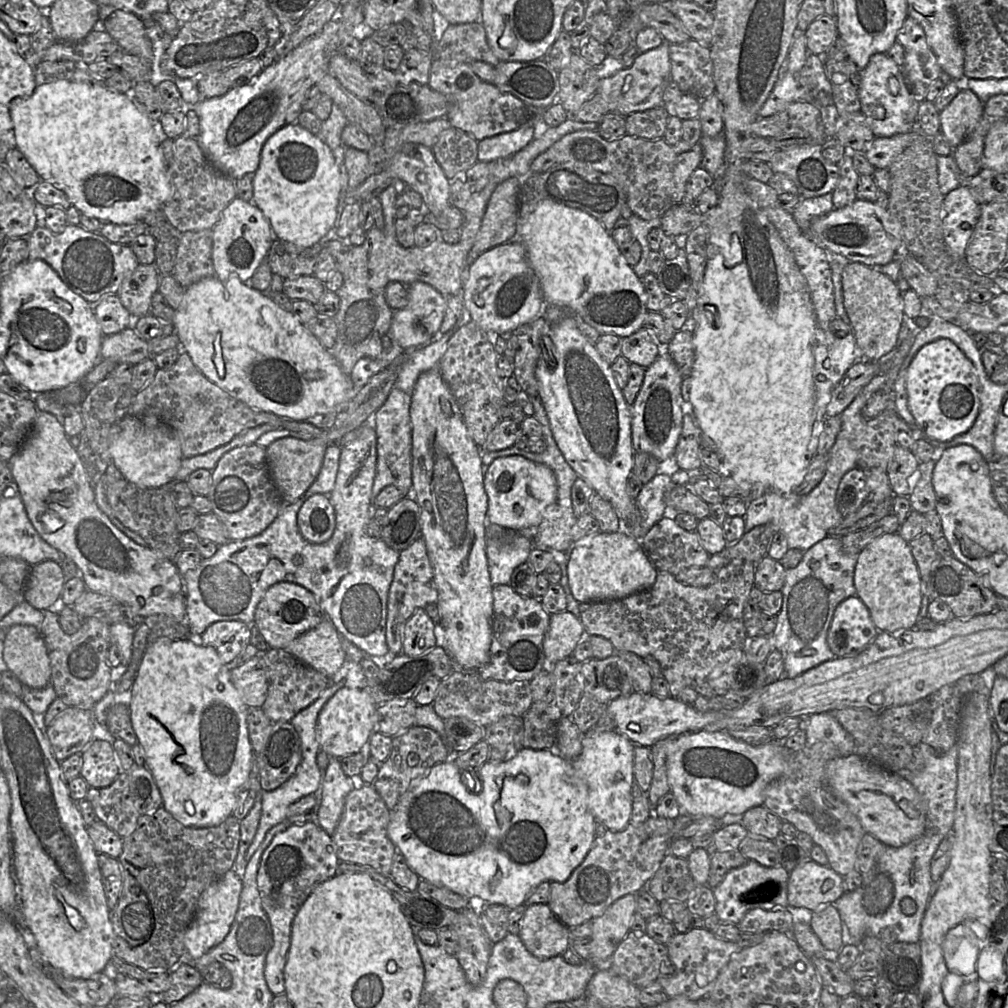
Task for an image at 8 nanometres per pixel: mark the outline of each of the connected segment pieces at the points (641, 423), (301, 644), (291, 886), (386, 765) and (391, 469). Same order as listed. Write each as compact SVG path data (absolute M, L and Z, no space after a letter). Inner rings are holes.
M667 352L662 353L646 369L641 389L631 406L634 454L645 452L660 462L673 457L682 430L683 377Z
M329 619L295 638L284 650L307 666L334 677L345 660L341 635Z
M316 822L291 825L273 838L261 857L257 886L273 932L273 943L265 960L264 976L274 995L285 994L284 968L291 945L293 920L314 888L338 874L338 861L332 837Z
M414 725L393 737L391 754L380 764L372 785L386 807L392 810L413 780L425 775L436 764L445 762L448 755L449 750L440 734L430 728Z
M393 387L384 404L375 412L372 424L377 437L377 465L376 475L372 486L372 504L374 498L388 485L396 486L408 497L412 492L412 426L410 420L411 395L403 390Z

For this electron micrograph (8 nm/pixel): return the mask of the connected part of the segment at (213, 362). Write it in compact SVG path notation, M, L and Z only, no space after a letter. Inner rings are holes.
M214 275L203 278L188 286L181 305L175 311L172 324L175 326L175 334L179 339L181 349L189 354L192 361L202 374L232 397L244 402L246 405L254 409L275 414L283 419L307 421L316 416L338 413L344 409L346 404L354 397L354 385L351 376L345 374L341 370L334 356L310 332L308 327L302 324L292 312L285 311L269 296L254 289L250 283L246 284L242 282L239 277L229 278L226 282L222 282ZM308 371L319 372L321 377L318 379L307 379L306 373Z

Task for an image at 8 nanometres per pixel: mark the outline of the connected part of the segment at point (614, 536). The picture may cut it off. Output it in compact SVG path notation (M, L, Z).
M626 531L598 532L573 542L574 548L567 564L568 583L579 603L623 599L650 588L658 571L645 554L640 540Z

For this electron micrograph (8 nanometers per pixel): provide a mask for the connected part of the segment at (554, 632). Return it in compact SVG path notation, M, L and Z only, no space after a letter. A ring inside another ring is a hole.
M569 611L551 614L549 628L543 640L543 670L551 672L557 662L571 656L585 636L582 622Z

